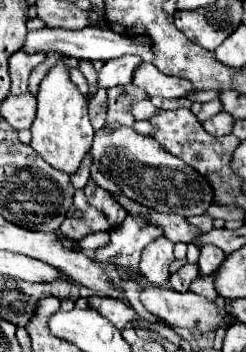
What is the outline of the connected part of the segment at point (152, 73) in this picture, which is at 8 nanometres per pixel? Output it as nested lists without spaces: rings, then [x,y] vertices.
[[[144,63],[132,81],[136,87],[144,89],[150,97],[158,95],[158,97],[188,97],[190,93],[194,93],[196,89],[192,87],[192,83],[184,77],[170,77],[170,75],[162,75],[152,63]]]

